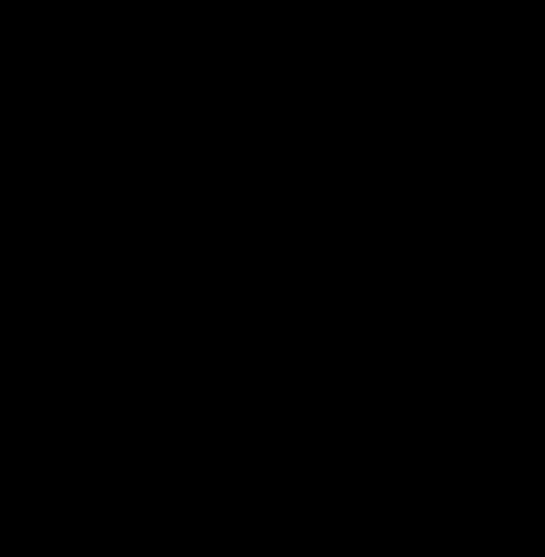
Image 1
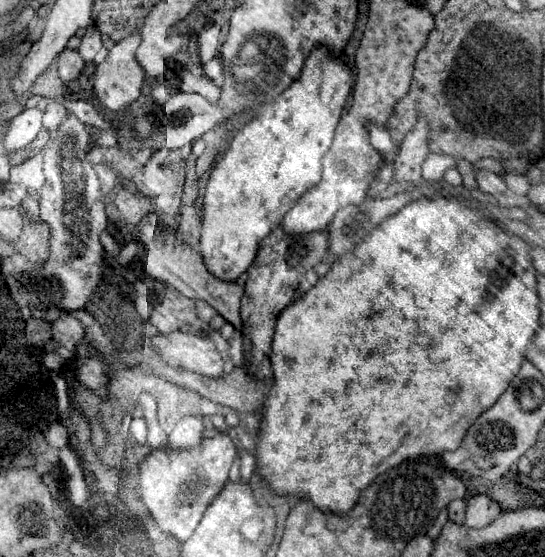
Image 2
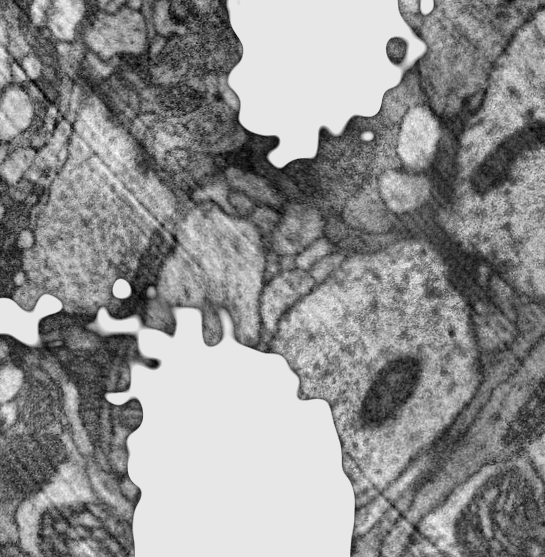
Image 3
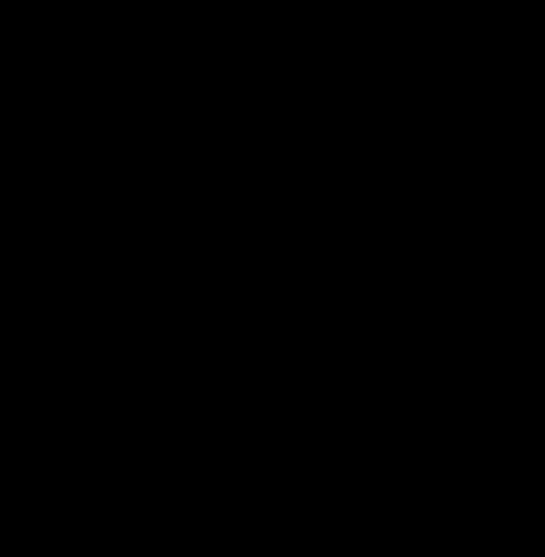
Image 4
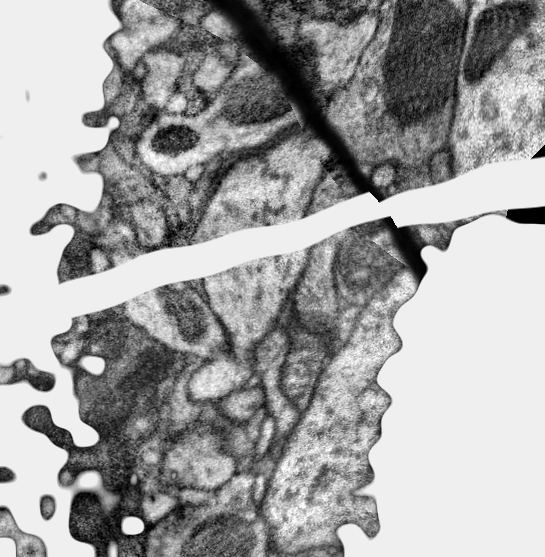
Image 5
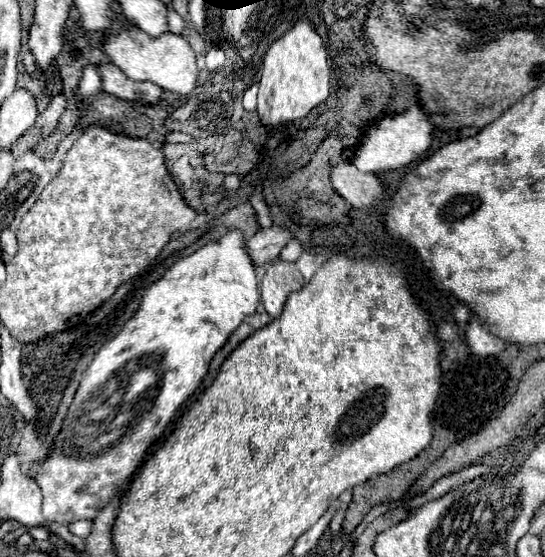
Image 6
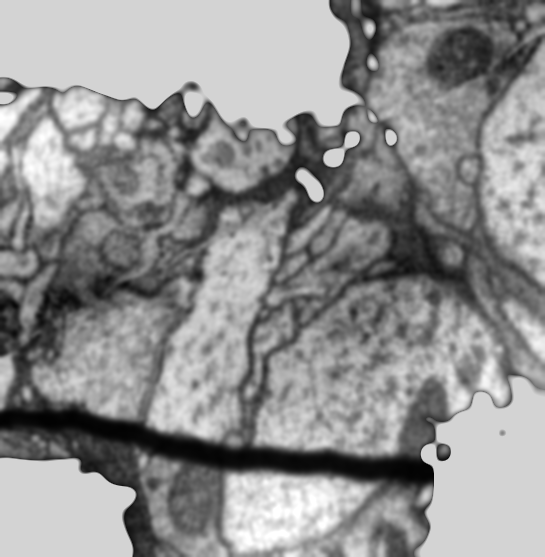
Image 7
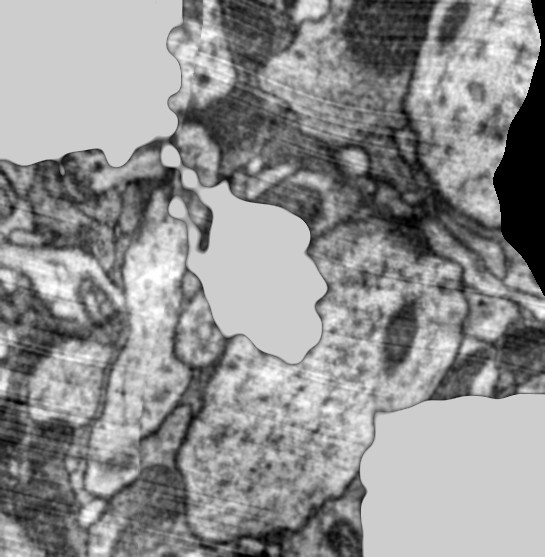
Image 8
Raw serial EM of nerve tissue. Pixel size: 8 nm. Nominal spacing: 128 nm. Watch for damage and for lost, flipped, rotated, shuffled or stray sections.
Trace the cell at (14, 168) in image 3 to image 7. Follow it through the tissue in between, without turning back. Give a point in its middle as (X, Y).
(4, 263)

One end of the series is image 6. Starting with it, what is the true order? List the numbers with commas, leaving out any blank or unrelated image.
6, 3, 7, 8, 5, 2

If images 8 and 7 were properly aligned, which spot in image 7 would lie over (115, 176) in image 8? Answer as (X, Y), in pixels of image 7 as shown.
(175, 192)

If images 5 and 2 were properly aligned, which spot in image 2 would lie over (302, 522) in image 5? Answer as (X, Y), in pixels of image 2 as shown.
(271, 485)

